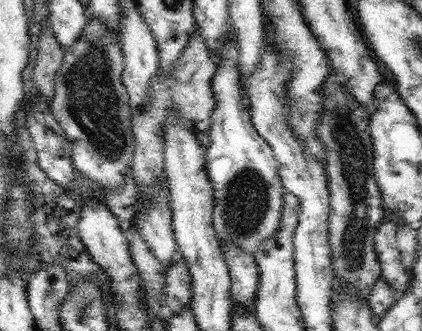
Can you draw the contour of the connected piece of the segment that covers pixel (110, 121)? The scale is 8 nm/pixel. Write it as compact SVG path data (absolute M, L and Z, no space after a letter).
M96 18L87 23L82 37L63 57L54 80L51 111L73 143L72 161L83 177L103 189L119 189L131 166L135 136L131 127L129 93L121 84L124 54L119 36L111 34Z

